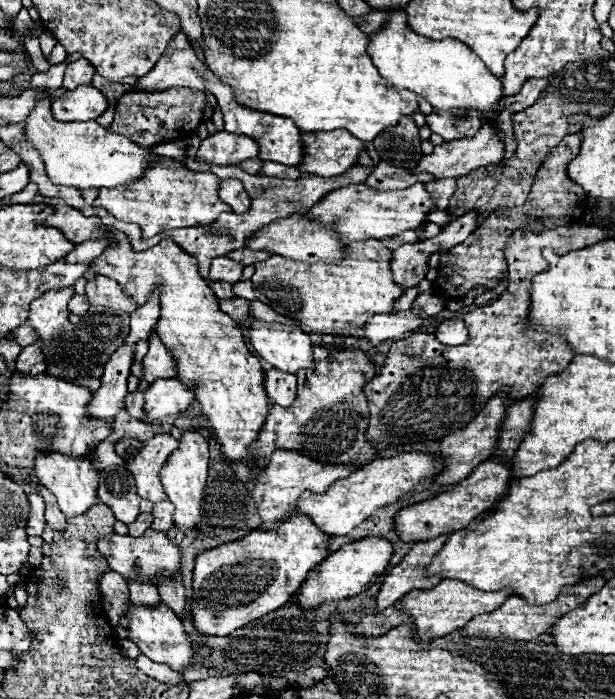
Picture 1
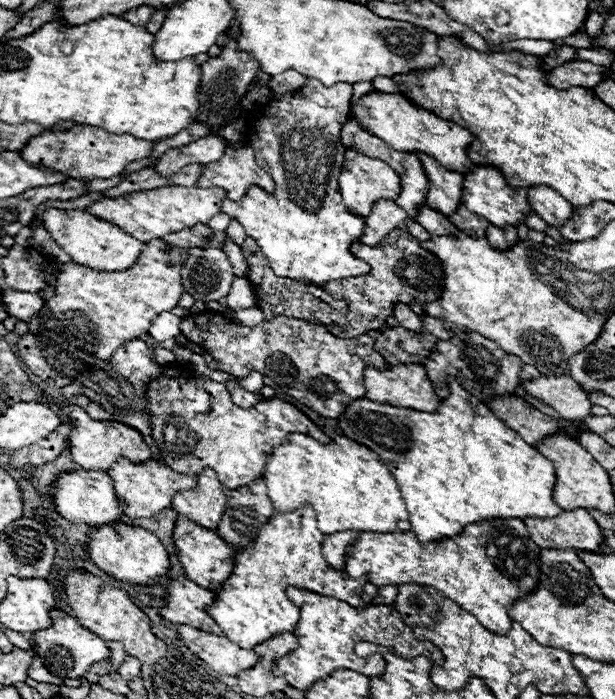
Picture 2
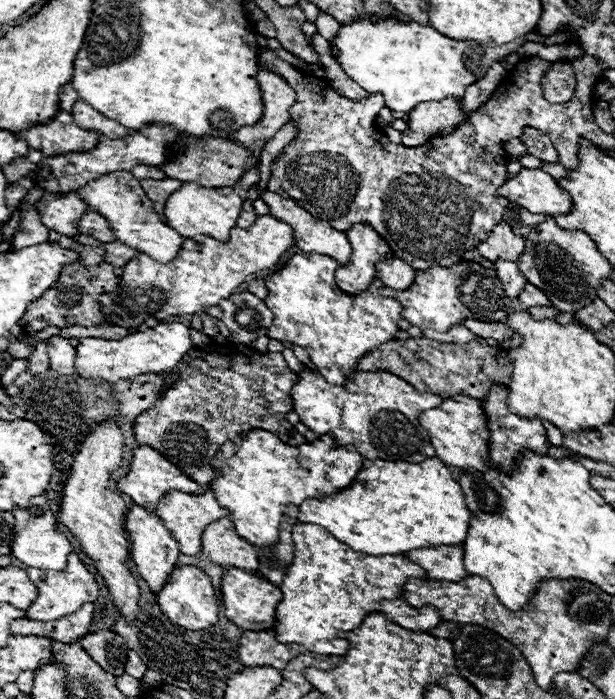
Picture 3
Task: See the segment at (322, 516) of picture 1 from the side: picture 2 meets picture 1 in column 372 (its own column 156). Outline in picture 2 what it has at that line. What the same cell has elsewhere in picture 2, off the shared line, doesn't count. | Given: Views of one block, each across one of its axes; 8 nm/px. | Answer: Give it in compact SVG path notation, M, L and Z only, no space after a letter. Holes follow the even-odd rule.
M118 458L112 464L112 470L108 470L108 474L112 476L114 482L114 492L118 496L118 500L122 500L126 504L124 514L128 518L150 518L156 512L170 508L172 506L172 496L180 490L188 490L196 486L196 480L192 476L180 474L172 468L168 468L164 462L158 460L146 460L146 462L130 462L128 458Z

